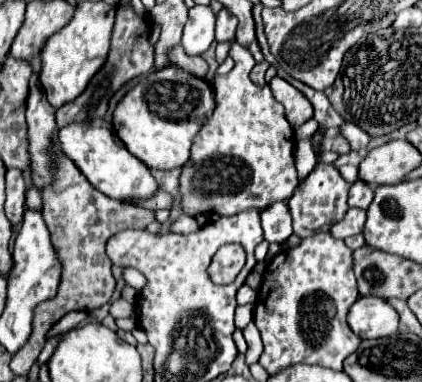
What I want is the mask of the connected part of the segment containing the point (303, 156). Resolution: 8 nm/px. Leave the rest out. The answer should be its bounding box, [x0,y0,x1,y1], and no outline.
[295,135,317,179]

